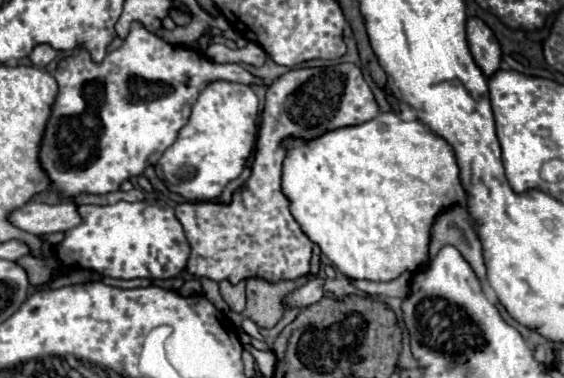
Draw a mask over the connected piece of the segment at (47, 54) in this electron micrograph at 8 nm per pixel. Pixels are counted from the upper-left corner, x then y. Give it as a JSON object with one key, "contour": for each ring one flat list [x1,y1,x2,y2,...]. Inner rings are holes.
{"contour":[[38,45,32,53,30,53,30,61,36,67,46,67,50,61,56,59,56,51,50,45]]}

